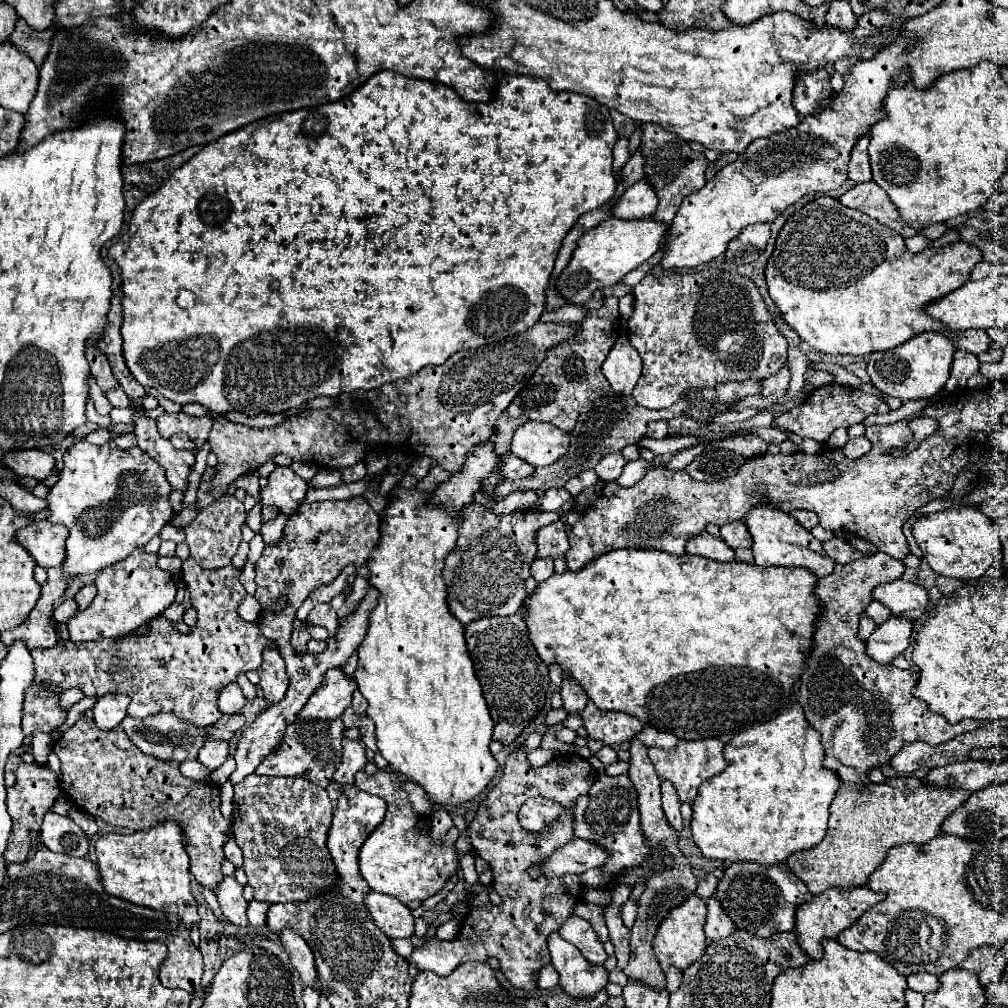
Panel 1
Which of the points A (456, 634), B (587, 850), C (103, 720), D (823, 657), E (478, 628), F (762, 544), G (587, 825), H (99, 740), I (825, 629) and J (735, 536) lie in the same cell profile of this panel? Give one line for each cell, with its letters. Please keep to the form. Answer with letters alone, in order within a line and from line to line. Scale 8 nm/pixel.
A
B
C
D I
E
F
G
H
J

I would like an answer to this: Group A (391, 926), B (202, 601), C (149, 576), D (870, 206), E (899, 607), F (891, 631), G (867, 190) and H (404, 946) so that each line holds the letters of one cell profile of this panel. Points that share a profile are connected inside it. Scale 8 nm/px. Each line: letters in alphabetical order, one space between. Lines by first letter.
A
B
C
D G
E
F
H

